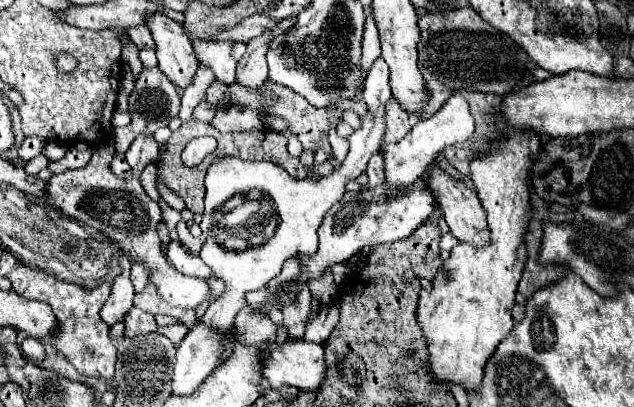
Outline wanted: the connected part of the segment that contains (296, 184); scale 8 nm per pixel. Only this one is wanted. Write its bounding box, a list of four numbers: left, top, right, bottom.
[199,57,391,329]

